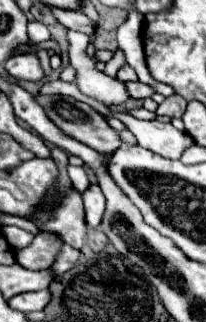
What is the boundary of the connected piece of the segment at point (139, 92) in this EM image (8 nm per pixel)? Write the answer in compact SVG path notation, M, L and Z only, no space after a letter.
M134 81L134 83L128 83L128 91L134 99L146 99L146 97L152 97L154 95L154 89L146 83L140 83L140 81Z

